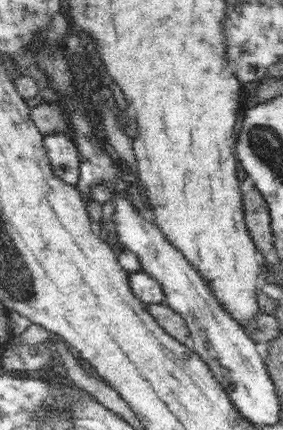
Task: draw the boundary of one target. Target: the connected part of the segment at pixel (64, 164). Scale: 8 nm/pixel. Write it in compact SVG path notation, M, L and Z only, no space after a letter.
M53 131L45 135L43 139L47 157L51 161L51 167L55 169L55 175L61 177L65 183L75 185L79 183L79 151L73 143L71 133Z

